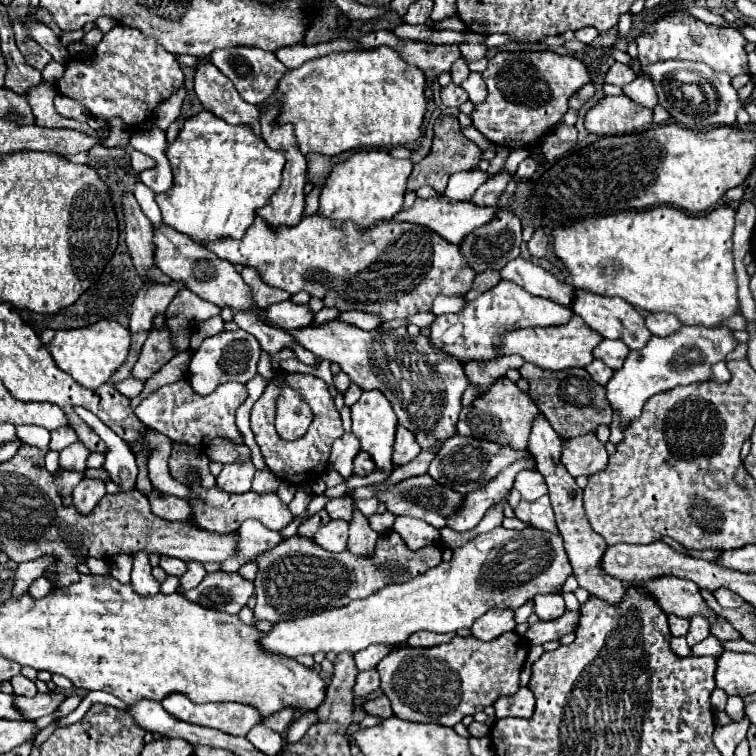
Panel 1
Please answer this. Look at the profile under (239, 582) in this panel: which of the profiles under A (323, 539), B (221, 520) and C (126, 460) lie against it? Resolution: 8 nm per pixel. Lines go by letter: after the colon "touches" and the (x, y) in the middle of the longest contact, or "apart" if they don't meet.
A: apart
B: apart
C: apart

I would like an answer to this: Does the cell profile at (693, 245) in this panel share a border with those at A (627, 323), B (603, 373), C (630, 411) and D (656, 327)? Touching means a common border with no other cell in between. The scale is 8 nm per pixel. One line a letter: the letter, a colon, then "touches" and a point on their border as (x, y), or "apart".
A: touches (607, 295)
B: apart
C: touches (703, 325)
D: touches (669, 312)

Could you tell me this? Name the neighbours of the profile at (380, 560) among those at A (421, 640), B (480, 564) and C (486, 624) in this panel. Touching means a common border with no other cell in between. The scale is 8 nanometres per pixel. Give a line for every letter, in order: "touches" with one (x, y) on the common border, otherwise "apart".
A: apart
B: touches (358, 598)
C: apart

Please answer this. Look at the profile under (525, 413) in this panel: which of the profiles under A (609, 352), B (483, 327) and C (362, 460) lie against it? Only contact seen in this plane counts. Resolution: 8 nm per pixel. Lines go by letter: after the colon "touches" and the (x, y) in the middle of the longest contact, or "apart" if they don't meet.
A: apart
B: apart
C: apart

